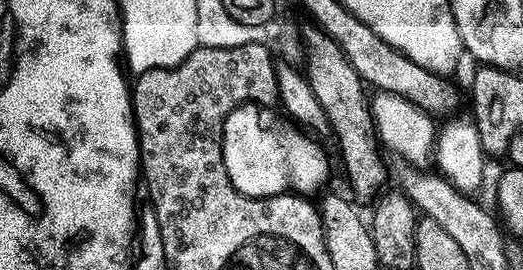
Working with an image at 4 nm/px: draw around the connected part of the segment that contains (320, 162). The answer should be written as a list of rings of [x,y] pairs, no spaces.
[[[246,105],[233,111],[225,122],[225,173],[229,176],[234,191],[247,199],[271,199],[275,195],[289,192],[302,197],[313,197],[313,194],[329,179],[329,159],[317,143],[312,143],[305,135],[289,136],[285,131],[272,131],[261,120],[262,108],[257,105]]]

